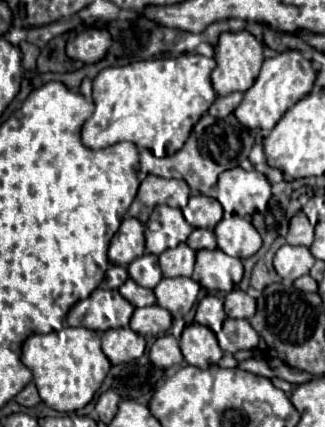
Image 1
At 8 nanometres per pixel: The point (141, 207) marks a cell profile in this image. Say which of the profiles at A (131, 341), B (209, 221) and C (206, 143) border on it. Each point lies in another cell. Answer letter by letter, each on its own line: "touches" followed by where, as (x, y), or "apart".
A: apart
B: touches (187, 201)
C: touches (173, 178)

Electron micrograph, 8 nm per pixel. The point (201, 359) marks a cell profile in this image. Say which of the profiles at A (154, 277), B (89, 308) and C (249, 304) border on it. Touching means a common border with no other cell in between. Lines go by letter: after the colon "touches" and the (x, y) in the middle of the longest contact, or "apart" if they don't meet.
A: apart
B: apart
C: apart

